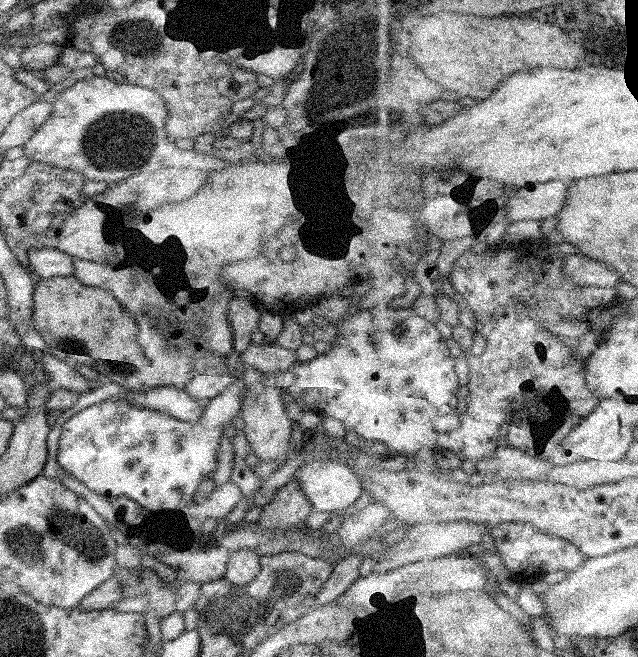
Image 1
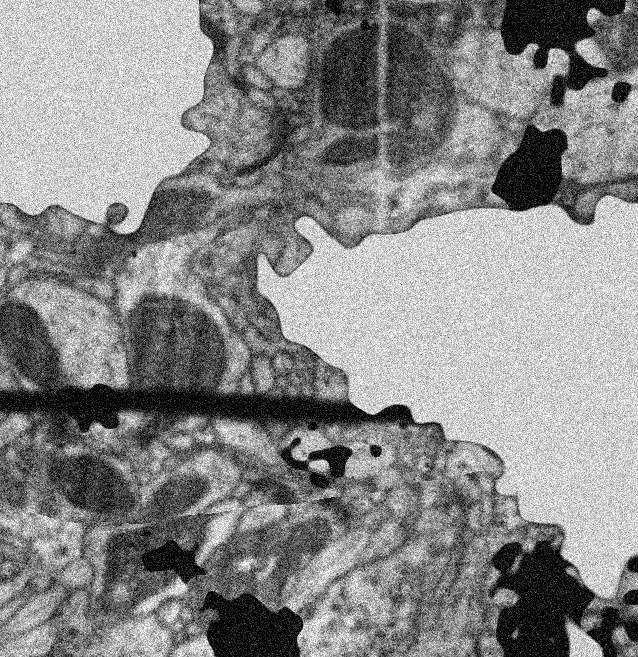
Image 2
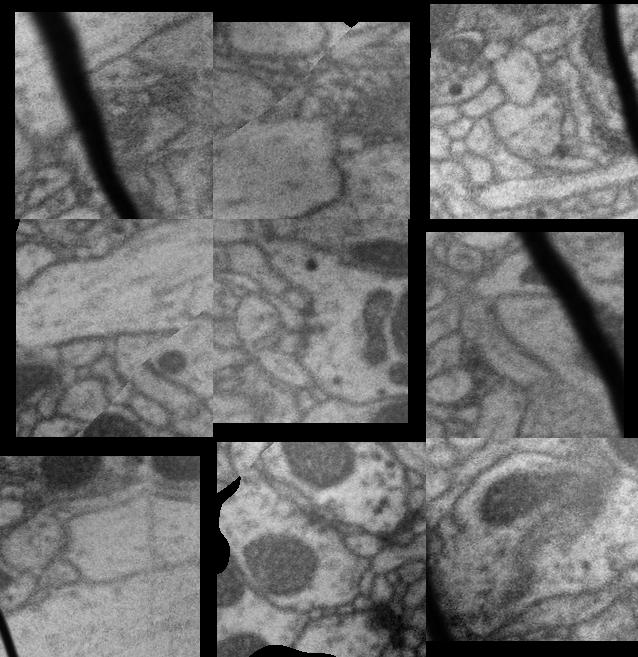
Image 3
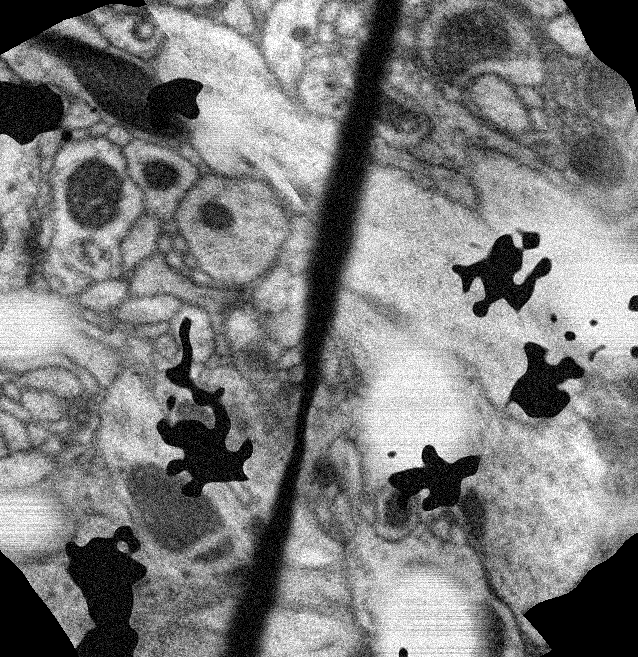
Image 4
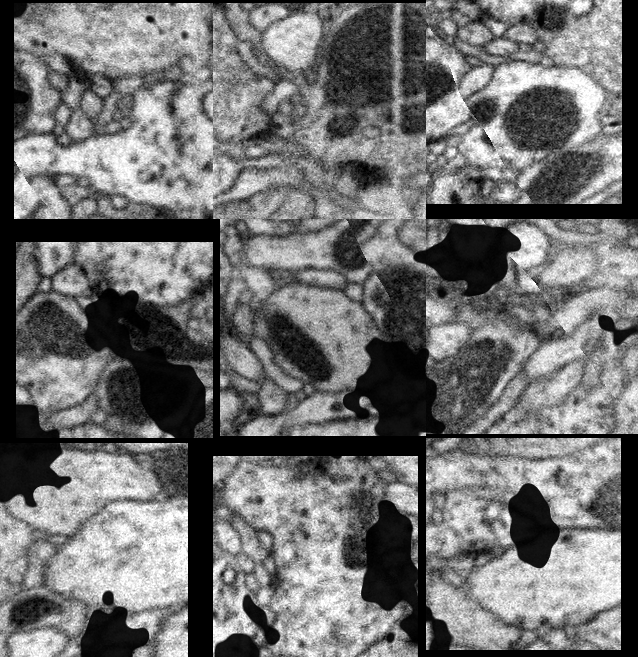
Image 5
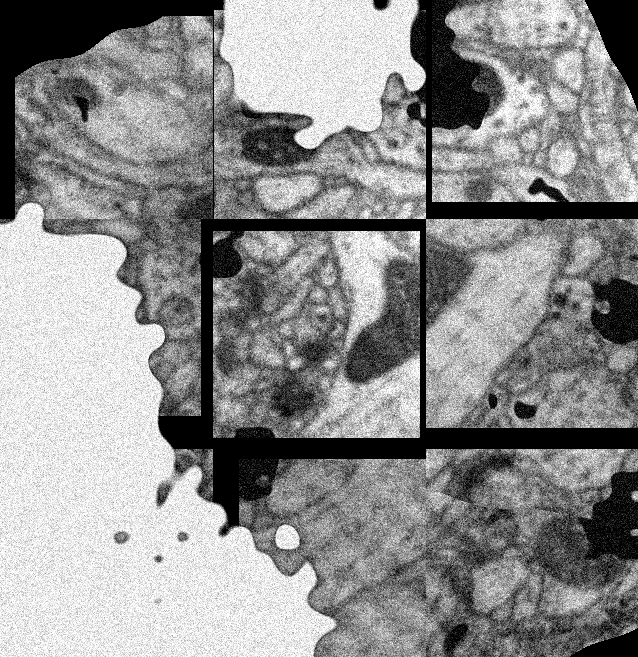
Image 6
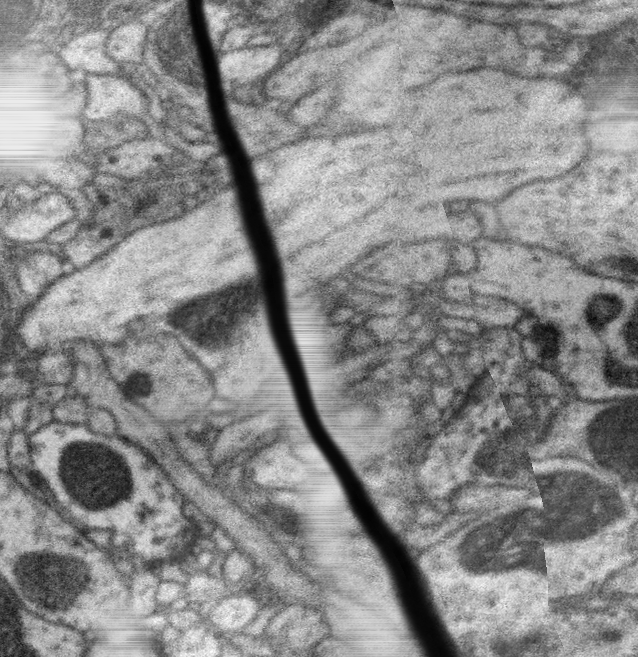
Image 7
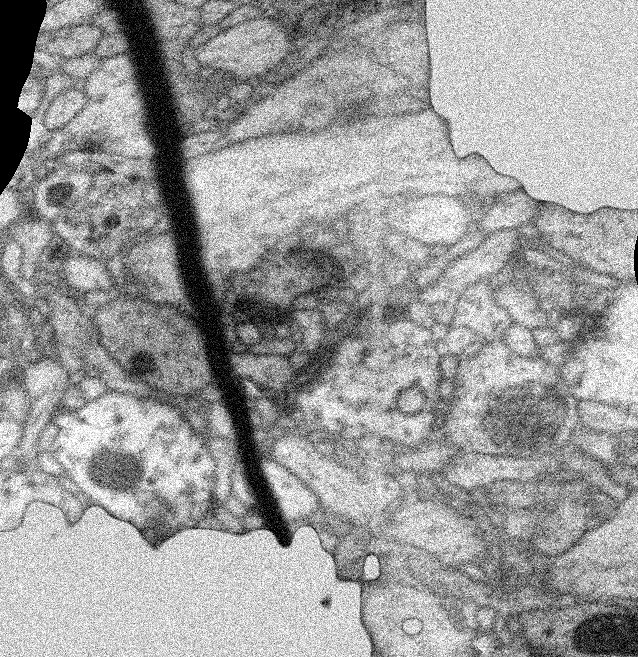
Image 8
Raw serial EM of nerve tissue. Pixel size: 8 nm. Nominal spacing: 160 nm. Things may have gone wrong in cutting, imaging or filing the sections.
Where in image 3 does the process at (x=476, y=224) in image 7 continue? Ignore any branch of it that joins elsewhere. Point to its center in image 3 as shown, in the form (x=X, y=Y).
(x=223, y=227)

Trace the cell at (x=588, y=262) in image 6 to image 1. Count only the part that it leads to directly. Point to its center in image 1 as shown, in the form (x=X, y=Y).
(x=48, y=263)

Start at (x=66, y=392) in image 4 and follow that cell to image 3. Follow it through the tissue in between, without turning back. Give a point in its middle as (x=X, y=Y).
(x=444, y=355)

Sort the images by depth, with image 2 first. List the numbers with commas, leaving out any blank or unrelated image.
2, 5, 1, 8, 6, 7, 3, 4

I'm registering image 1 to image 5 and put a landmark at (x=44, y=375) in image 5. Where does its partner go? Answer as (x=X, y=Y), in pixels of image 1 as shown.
(x=43, y=565)

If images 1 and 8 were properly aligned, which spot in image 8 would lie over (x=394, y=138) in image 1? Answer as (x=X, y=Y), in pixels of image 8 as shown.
(x=393, y=137)

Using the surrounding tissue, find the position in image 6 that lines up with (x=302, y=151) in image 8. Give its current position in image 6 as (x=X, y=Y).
(x=420, y=519)

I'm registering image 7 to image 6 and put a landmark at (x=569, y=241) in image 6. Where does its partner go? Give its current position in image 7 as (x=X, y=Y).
(x=60, y=300)

